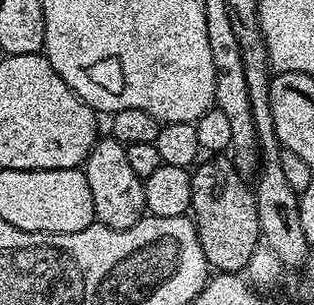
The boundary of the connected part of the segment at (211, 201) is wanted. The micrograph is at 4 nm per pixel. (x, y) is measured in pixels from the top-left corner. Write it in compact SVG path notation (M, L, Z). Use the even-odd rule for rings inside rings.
M212 156L191 171L192 209L190 217L198 232L198 241L213 271L237 274L247 271L250 258L261 245L258 208L253 187L228 156Z

